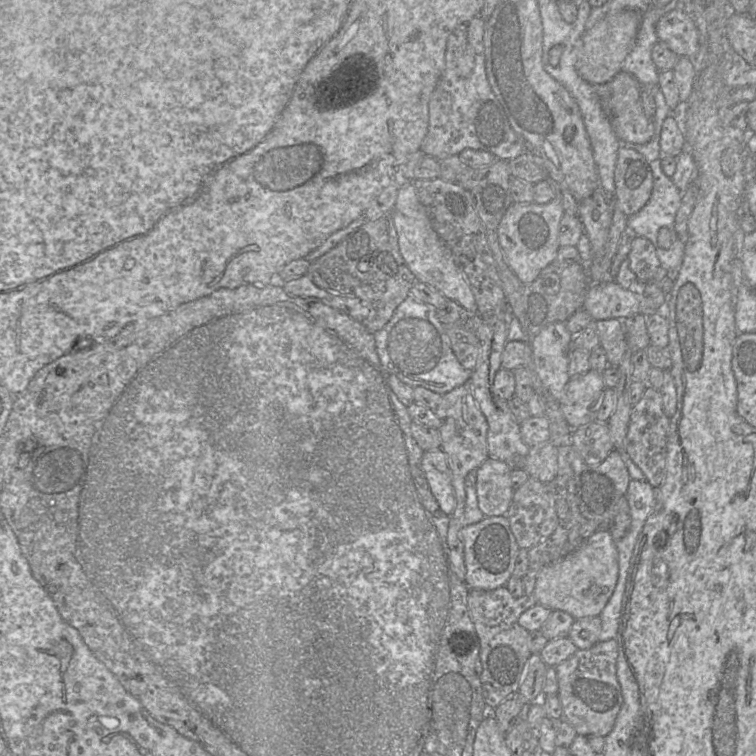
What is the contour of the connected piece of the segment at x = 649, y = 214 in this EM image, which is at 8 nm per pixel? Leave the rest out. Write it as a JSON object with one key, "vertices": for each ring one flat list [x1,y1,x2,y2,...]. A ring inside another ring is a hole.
{"vertices":[[659,159,650,162,649,166,654,178,650,199,637,213,628,216,627,227,632,230,636,237,647,238,654,245,656,245,656,247,658,247,660,230,662,228,673,230,674,228,678,239,684,244,685,247,685,241,688,235,687,220,697,199,697,187,696,185,691,185,687,188,686,192,675,188,671,178,662,172],[678,210,679,214,677,220,675,221]]}

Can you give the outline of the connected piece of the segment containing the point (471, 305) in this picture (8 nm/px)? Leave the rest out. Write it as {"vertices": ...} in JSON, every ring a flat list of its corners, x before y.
{"vertices":[[413,183,399,189,392,217,400,253,416,280,434,287,464,310,476,312,476,301,468,280,448,247,432,227,427,210,421,204]]}

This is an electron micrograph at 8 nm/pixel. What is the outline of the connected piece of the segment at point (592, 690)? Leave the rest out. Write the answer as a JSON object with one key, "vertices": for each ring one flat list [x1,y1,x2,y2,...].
{"vertices":[[615,639,598,642,554,667,558,683,557,697,562,706,562,721,568,722,578,735,605,737,613,728,622,704,617,679,618,646]]}

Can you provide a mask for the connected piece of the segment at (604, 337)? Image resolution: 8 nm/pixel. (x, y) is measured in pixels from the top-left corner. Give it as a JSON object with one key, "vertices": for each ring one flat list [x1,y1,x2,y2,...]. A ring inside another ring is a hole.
{"vertices":[[611,318,595,322,600,347,605,351,610,366,622,363,627,351,623,319]]}

